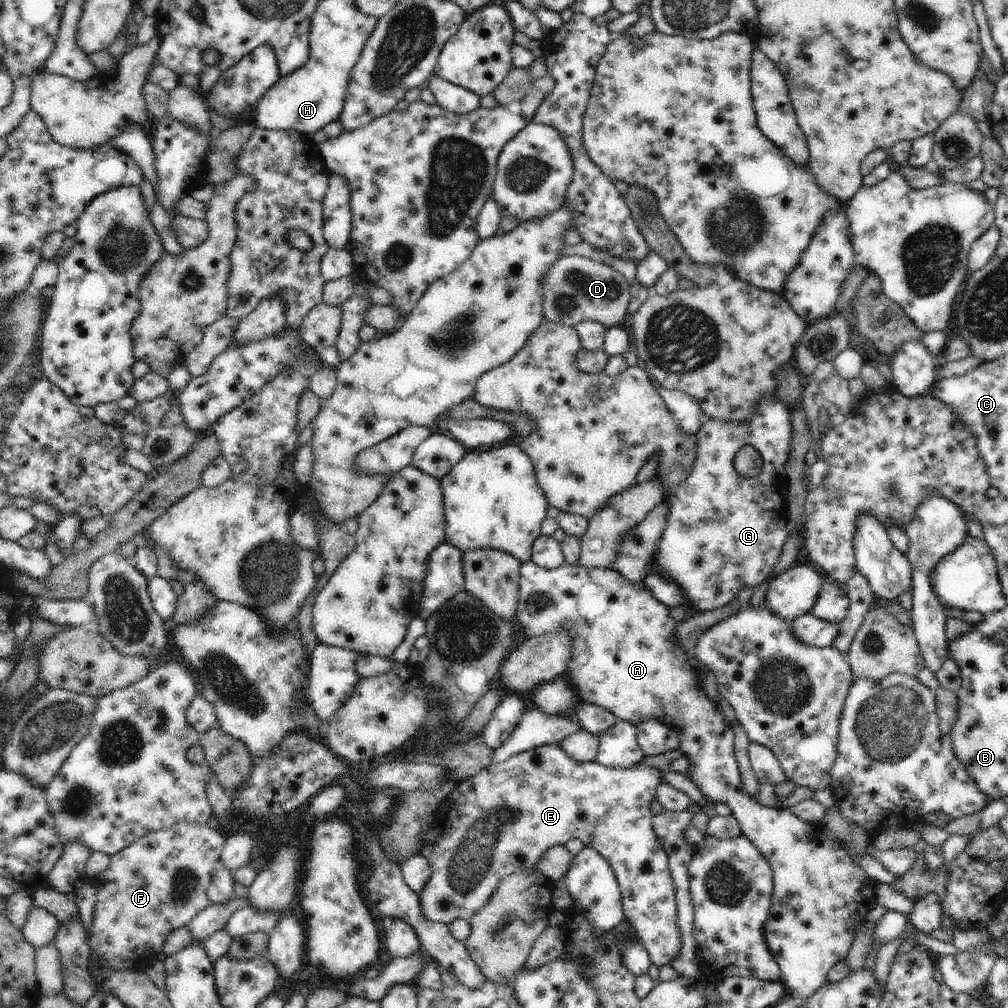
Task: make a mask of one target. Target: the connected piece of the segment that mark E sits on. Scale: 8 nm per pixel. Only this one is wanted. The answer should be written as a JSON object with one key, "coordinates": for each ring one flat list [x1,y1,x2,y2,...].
{"coordinates":[[544,745,540,748,532,749,531,751,524,751,523,753,520,753,519,755,510,757,508,760,505,760,504,762,501,762,500,764,491,764,490,766,487,766,486,768,483,768,478,774,475,774,473,777,470,777,469,779,466,779,465,781,458,782,458,784,455,786,454,790,445,798,444,802,441,805,441,808,438,810,438,813,436,814,436,821,434,821,431,824,431,828,428,829,423,836,423,849,421,850,420,854,424,855,430,863,431,866,431,877,428,878,426,882,426,886,422,888,422,892,420,892,420,904,421,904,421,911,424,917,426,917,428,920,431,920,435,923,444,923,445,925,449,925,451,922,454,922,455,920,462,919,465,921,468,921,490,900,490,897,492,896,492,893,496,890,496,887,498,884,500,884,500,881,507,876,510,876,513,872,524,870,524,868,533,867,540,858,540,855,542,853,545,853,549,850,549,848,552,848,556,845,564,845,568,840,572,840,572,838,580,838,580,840,583,842,585,847,590,847,591,849,594,849,595,851,598,851,608,862,609,865,612,867,612,870,614,871,615,877,617,878,620,892,622,895,622,902,623,902,623,911,625,914,625,918,628,919,631,922,632,928,636,930,636,936,637,938,642,942,642,945,645,947,645,949,648,951,649,959,651,964,655,964,658,968,664,965,668,965,669,962,678,954,678,951,681,951,681,936,679,931,679,926,677,925,677,904,676,904,676,893,675,888,673,885,673,880,671,877,671,874,669,873,669,864,667,859,667,854,664,852,664,849,662,848,662,845,659,843,658,837,656,836,656,833,654,832,654,829,652,828,652,813,650,813,650,804,654,802,654,800,657,800,657,788,658,785,660,785,661,782,661,770,650,767,648,765,643,765,641,762,638,764,635,764,634,766,628,767,622,767,622,768,616,768,616,767,605,767,604,765,601,765,599,762,590,761,590,762,576,762,575,760,572,760,565,752,564,749,559,745]]}

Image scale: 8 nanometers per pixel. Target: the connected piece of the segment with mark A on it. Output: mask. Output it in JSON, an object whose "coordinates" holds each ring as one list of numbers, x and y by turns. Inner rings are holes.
{"coordinates":[[531,560,525,562,520,567,519,580,519,595,518,604,516,605,515,618,518,619,526,637,539,637,543,634,557,635,565,631,574,630,575,633,571,636,571,653,567,660,567,670,564,672,568,676,568,681,575,690,575,694,579,701,583,703,593,704,602,707,609,713,612,713,617,720,628,721,637,725,644,719,652,717,657,721,662,721,662,724,675,728,679,731,679,745,677,750,680,754,689,758,689,765,687,768,687,776,700,789,704,798,711,802,725,802,726,806,730,808,731,814,738,821,741,826,741,831,746,835,752,844,762,853,766,858,772,872,774,874,774,896,772,896,772,908,768,915,768,920,765,922,765,937,772,953,772,956,777,960,778,966,781,970,781,979,783,980,788,990,787,995,792,997,800,997,806,1000,810,995,818,990,827,981,826,975,836,966,845,960,850,952,852,943,854,942,856,933,862,925,867,921,866,915,876,906,876,885,878,882,872,877,869,877,859,864,856,864,851,856,841,848,841,846,834,839,830,838,820,824,811,824,800,820,792,811,788,809,781,809,780,807,766,807,758,803,755,797,748,795,744,789,742,778,740,777,739,764,735,755,735,730,733,724,727,720,724,713,717,704,704,693,701,680,699,679,699,672,690,664,694,655,691,652,686,652,680,645,675,635,677,620,671,615,671,610,665,604,654,598,654,595,642,584,632,583,631,580,625,579,619,572,610,568,602,567,586,568,578,565,567,565,562,563,557,569,545,569,534,564],[606,614,606,628,598,628,598,634,578,634,580,630,590,628,590,624,598,618]]}

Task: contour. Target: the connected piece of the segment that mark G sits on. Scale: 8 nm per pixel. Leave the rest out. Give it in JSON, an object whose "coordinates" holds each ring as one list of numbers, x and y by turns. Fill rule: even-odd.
{"coordinates":[[776,396,762,399,748,423,726,423,706,419,697,438,697,457,692,472,671,498,667,525,658,541,657,567,670,580,675,580,693,606,711,611,726,606,743,588,760,586,774,570,782,546,789,537,785,464,792,440,792,414],[751,444,762,457,763,469,755,477,744,477,734,469,734,457,740,448]]}

